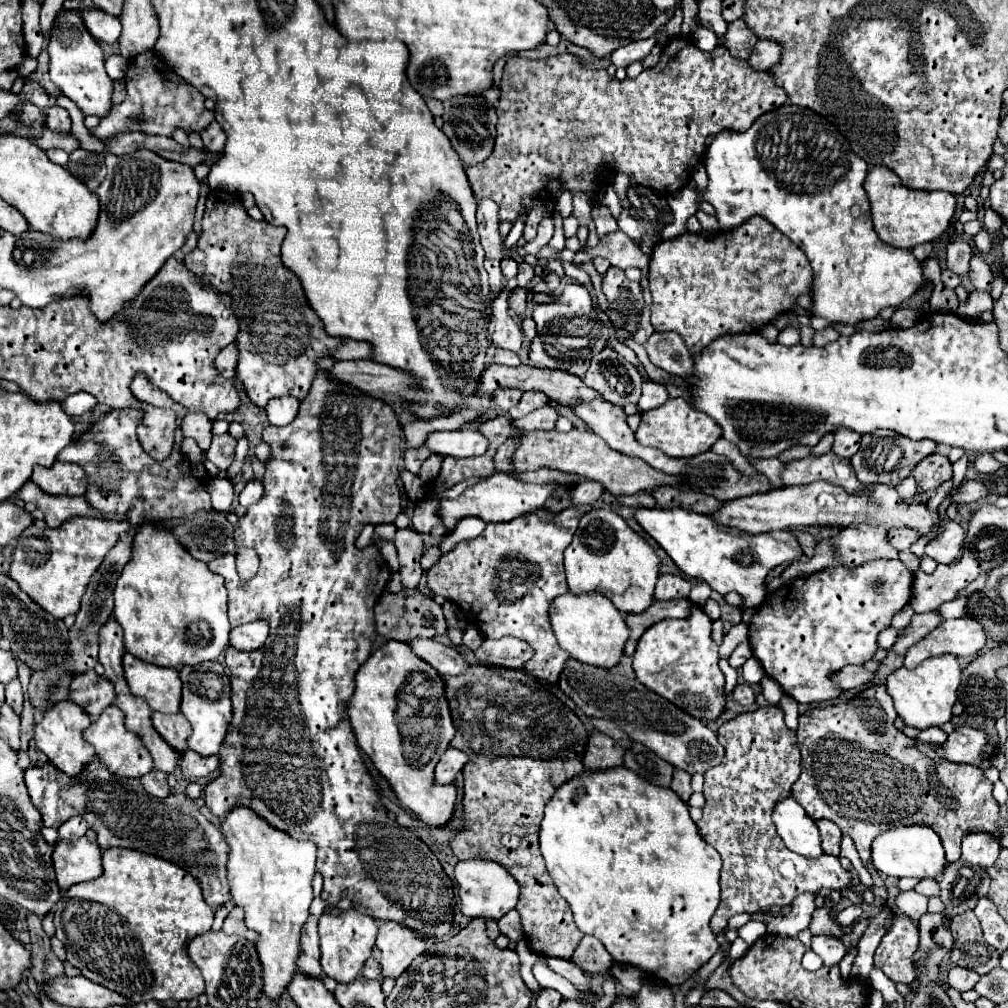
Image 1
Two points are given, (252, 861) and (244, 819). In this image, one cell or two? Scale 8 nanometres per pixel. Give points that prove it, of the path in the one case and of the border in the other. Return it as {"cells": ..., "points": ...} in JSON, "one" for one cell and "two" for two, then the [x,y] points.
{"cells":"one","points":[[243,837]]}

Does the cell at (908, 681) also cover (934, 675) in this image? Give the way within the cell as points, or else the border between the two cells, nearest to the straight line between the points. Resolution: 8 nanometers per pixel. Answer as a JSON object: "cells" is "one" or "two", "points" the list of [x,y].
{"cells":"one","points":[[920,687]]}

